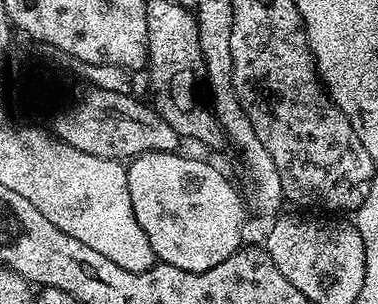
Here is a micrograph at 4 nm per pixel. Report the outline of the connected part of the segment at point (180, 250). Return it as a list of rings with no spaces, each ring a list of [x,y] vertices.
[[[149,151],[146,155],[137,156],[137,158],[129,164],[126,176],[128,177],[134,212],[142,228],[148,233],[148,239],[154,249],[155,256],[157,256],[161,262],[167,263],[168,265],[176,265],[176,269],[203,271],[204,269],[212,269],[212,265],[220,265],[220,261],[224,261],[233,251],[237,251],[239,247],[243,246],[242,207],[244,211],[244,199],[240,191],[237,191],[212,164],[205,163],[202,159],[189,159],[188,156],[182,154],[183,153],[175,153],[172,151]]]

